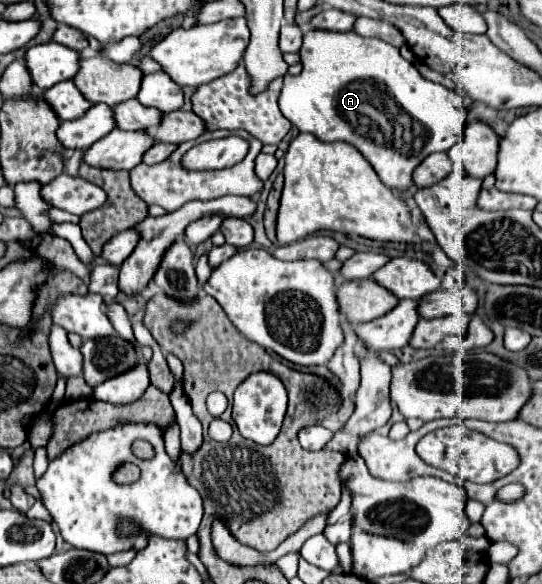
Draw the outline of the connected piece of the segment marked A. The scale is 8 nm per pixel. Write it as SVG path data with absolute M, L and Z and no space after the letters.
M309 30L305 36L303 36L303 46L301 46L301 64L303 64L303 70L301 74L297 76L291 76L287 74L285 76L285 82L283 82L283 90L281 90L281 96L279 96L279 108L283 112L285 118L289 118L293 122L293 126L299 128L299 132L309 132L313 136L317 136L321 142L347 142L347 144L353 144L363 156L365 160L373 166L373 170L377 172L377 176L381 178L383 184L387 184L391 190L407 190L407 188L413 188L413 182L411 182L411 172L417 164L421 164L421 160L425 160L429 154L433 152L445 152L449 148L453 148L457 144L457 140L461 138L461 132L463 132L463 126L467 122L467 106L463 102L463 96L461 92L453 92L441 84L435 84L435 82L429 82L425 80L419 70L401 58L399 54L399 48L391 46L389 42L383 42L379 38L363 38L363 36L357 36L355 32L325 32L325 30Z

